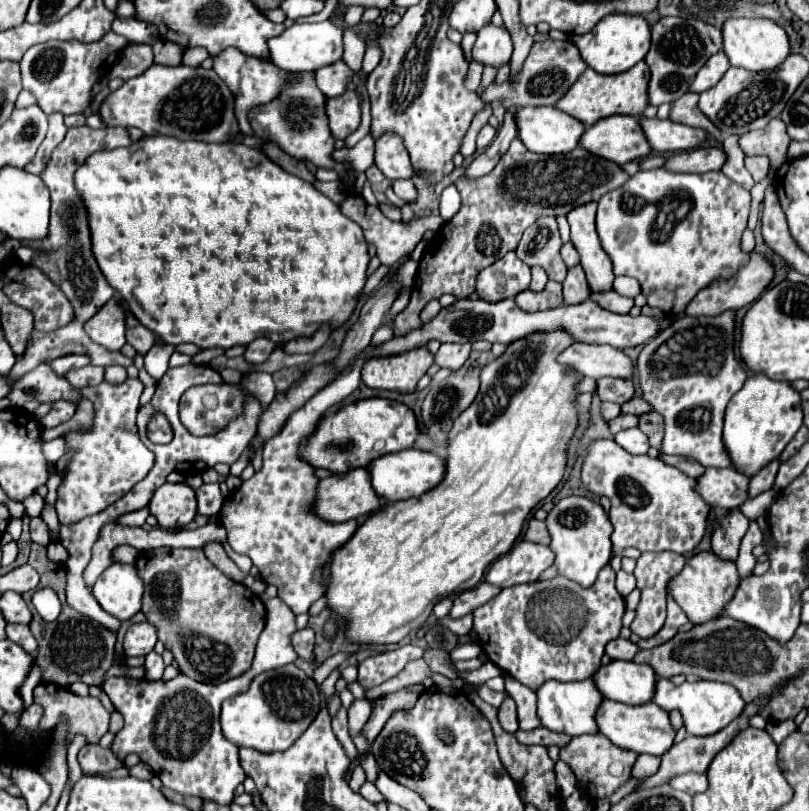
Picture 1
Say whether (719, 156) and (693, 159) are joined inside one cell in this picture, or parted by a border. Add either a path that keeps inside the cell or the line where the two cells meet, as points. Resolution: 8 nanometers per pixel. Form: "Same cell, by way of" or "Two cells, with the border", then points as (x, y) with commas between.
Same cell, by way of (706, 163)

